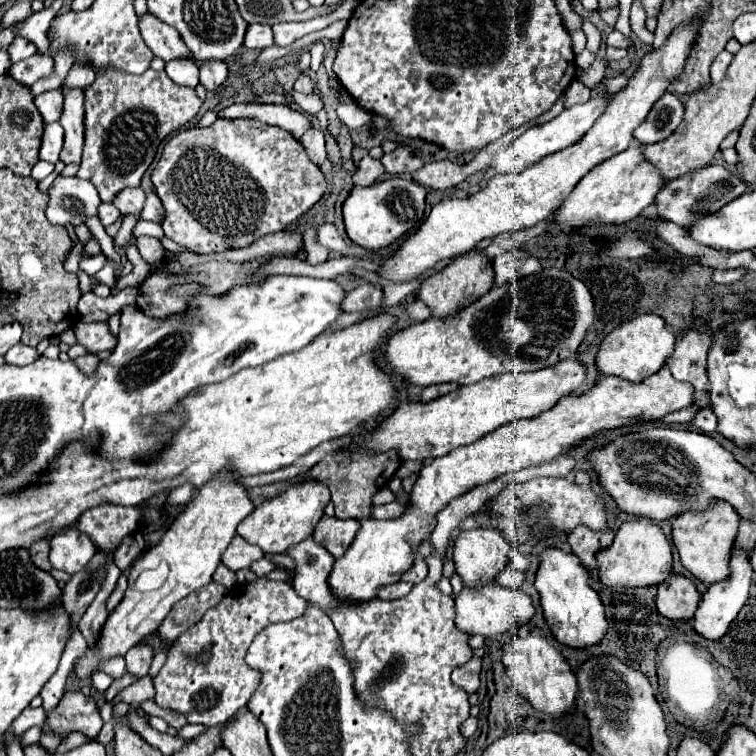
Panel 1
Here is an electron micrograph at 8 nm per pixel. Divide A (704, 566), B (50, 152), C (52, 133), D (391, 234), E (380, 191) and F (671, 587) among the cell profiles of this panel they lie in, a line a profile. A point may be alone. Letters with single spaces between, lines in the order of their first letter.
A
B C
D E
F

